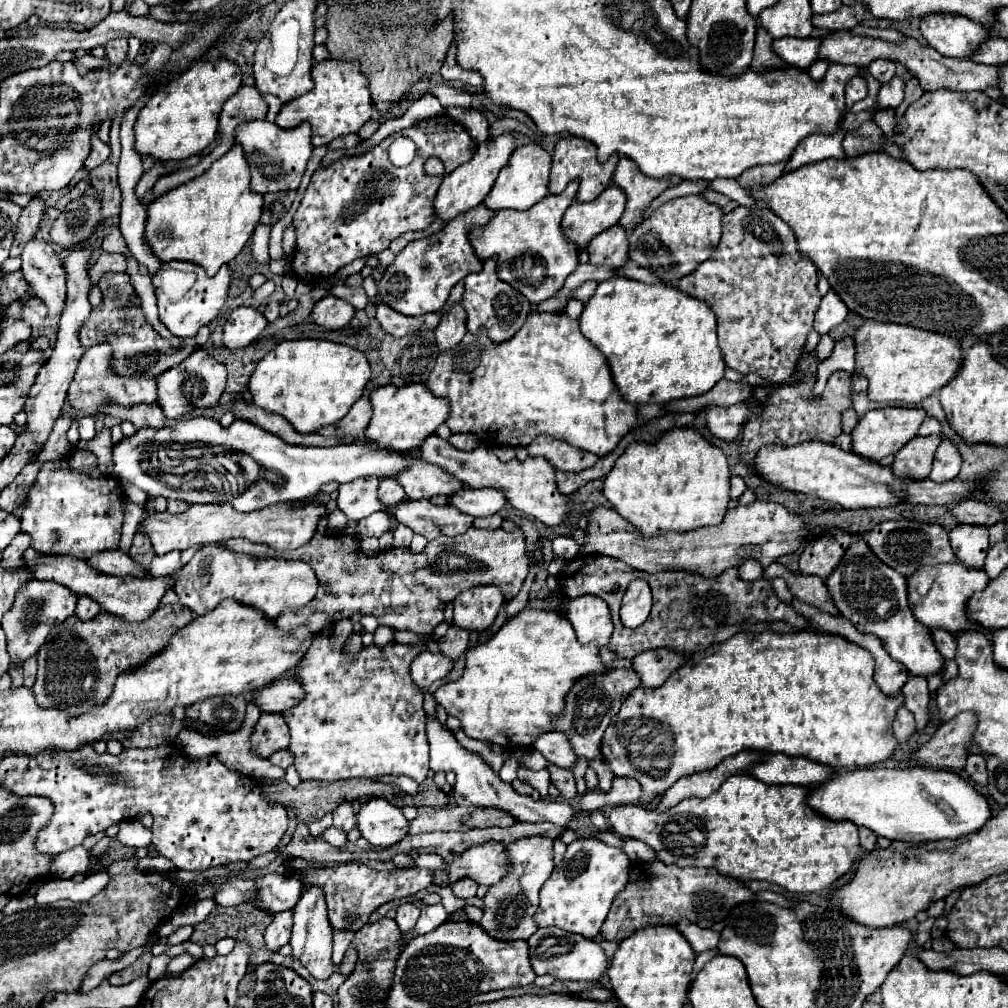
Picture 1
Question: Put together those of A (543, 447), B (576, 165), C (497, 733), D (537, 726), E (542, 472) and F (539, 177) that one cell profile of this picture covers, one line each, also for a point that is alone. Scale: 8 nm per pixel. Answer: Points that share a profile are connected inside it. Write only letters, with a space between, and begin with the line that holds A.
A
B
C D
E
F

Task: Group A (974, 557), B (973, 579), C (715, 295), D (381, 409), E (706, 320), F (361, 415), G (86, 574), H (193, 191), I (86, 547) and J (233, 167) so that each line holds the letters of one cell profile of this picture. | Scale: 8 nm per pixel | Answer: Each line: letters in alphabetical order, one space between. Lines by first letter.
A
B
C
D
E
F
G
H J
I

